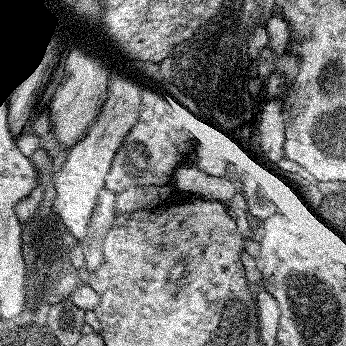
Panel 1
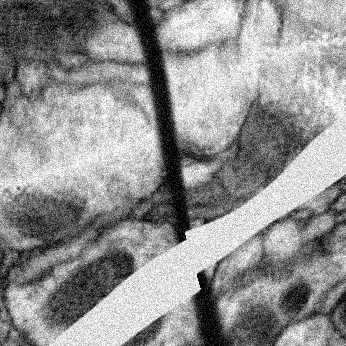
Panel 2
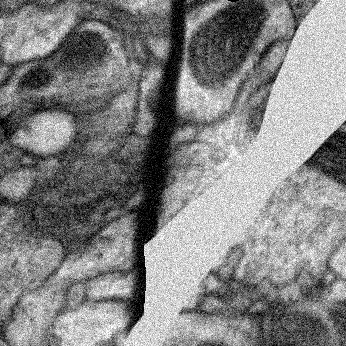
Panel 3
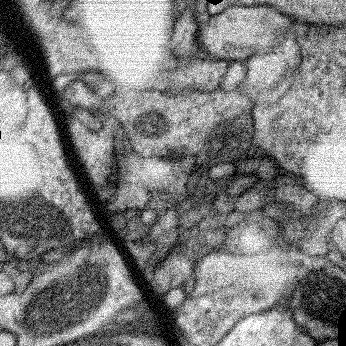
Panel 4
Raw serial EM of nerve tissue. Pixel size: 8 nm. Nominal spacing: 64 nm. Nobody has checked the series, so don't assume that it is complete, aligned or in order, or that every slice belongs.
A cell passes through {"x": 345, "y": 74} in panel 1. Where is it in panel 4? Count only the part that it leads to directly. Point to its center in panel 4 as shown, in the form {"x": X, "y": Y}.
{"x": 206, "y": 319}

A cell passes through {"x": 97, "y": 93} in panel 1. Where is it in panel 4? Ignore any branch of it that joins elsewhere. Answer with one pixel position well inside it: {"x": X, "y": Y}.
{"x": 237, "y": 35}

